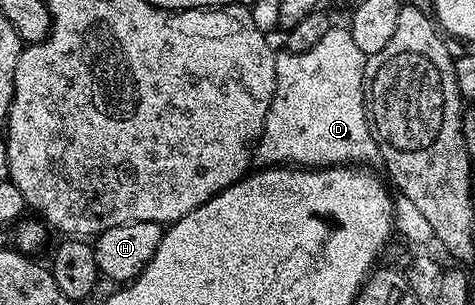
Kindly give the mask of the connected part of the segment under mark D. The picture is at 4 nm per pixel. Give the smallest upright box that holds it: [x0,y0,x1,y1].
[254,26,381,168]

